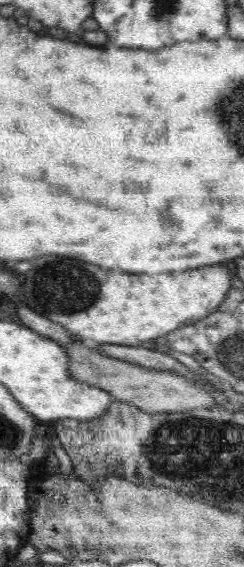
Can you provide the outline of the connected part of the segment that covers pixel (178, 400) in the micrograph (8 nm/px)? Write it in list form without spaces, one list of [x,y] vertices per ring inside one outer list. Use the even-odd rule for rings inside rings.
[[[73,335],[73,343],[68,344],[66,350],[67,355],[70,356],[70,375],[96,388],[106,389],[114,396],[114,401],[134,404],[135,407],[142,408],[146,412],[187,411],[218,406],[209,387],[205,387],[201,383],[191,383],[191,381],[187,381],[187,376],[183,376],[181,373],[146,368],[142,364],[104,356],[97,351],[91,351],[83,343],[83,339],[79,339],[77,335]]]

